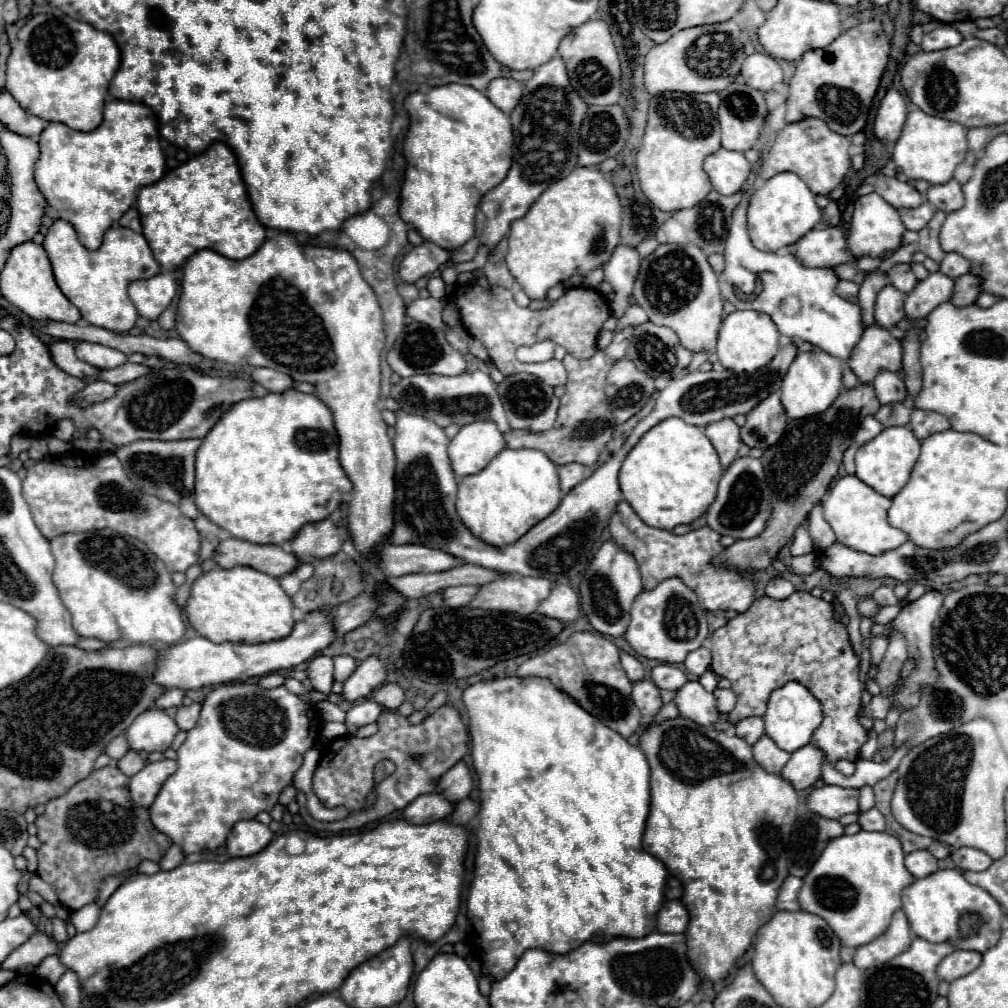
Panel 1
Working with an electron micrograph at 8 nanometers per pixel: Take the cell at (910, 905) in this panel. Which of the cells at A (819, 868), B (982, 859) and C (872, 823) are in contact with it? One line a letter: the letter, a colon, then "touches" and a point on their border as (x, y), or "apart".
A: touches (901, 893)
B: touches (957, 867)
C: apart

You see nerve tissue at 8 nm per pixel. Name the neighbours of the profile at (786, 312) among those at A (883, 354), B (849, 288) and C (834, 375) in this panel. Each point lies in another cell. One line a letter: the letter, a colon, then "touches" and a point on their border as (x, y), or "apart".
A: touches (855, 344)
B: touches (840, 296)
C: touches (830, 354)

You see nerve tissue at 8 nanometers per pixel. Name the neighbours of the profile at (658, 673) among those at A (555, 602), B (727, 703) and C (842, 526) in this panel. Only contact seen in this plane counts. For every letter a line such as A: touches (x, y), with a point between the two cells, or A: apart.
A: apart
B: apart
C: apart

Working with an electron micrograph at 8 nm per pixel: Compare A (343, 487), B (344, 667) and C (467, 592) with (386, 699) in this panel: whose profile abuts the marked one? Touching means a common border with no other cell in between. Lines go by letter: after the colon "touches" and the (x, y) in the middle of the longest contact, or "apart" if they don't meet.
A: apart
B: apart
C: apart

